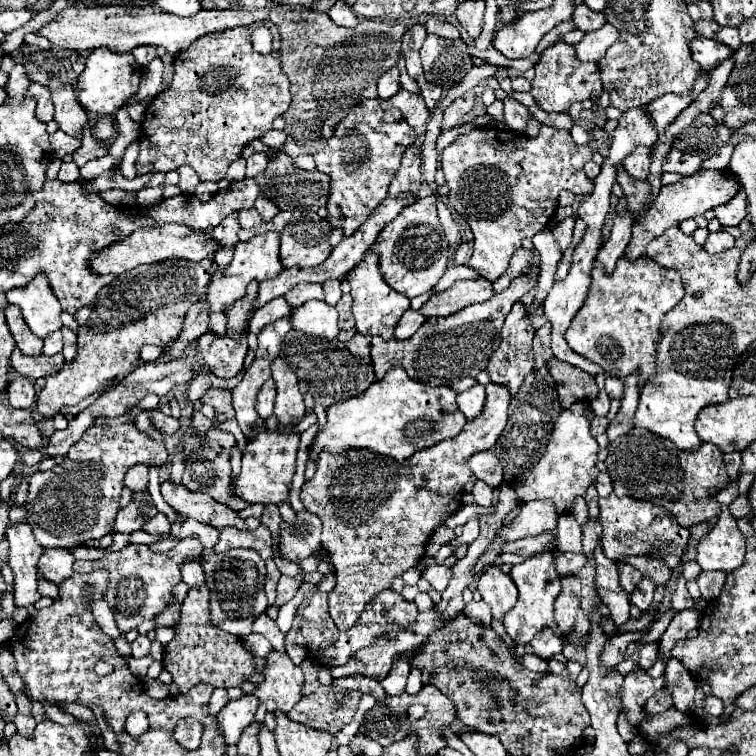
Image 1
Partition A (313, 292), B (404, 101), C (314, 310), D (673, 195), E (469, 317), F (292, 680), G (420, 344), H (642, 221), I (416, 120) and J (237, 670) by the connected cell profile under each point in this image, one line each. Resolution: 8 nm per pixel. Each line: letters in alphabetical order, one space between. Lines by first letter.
A
B I
C
D H
E G
F
J

